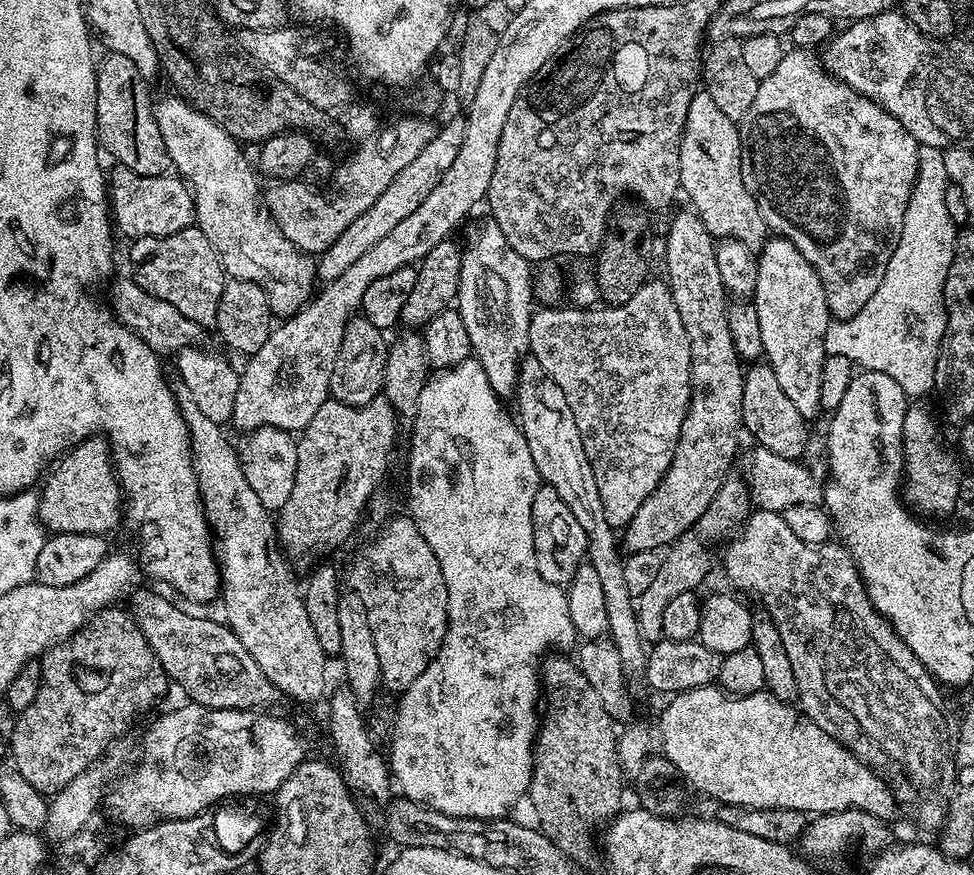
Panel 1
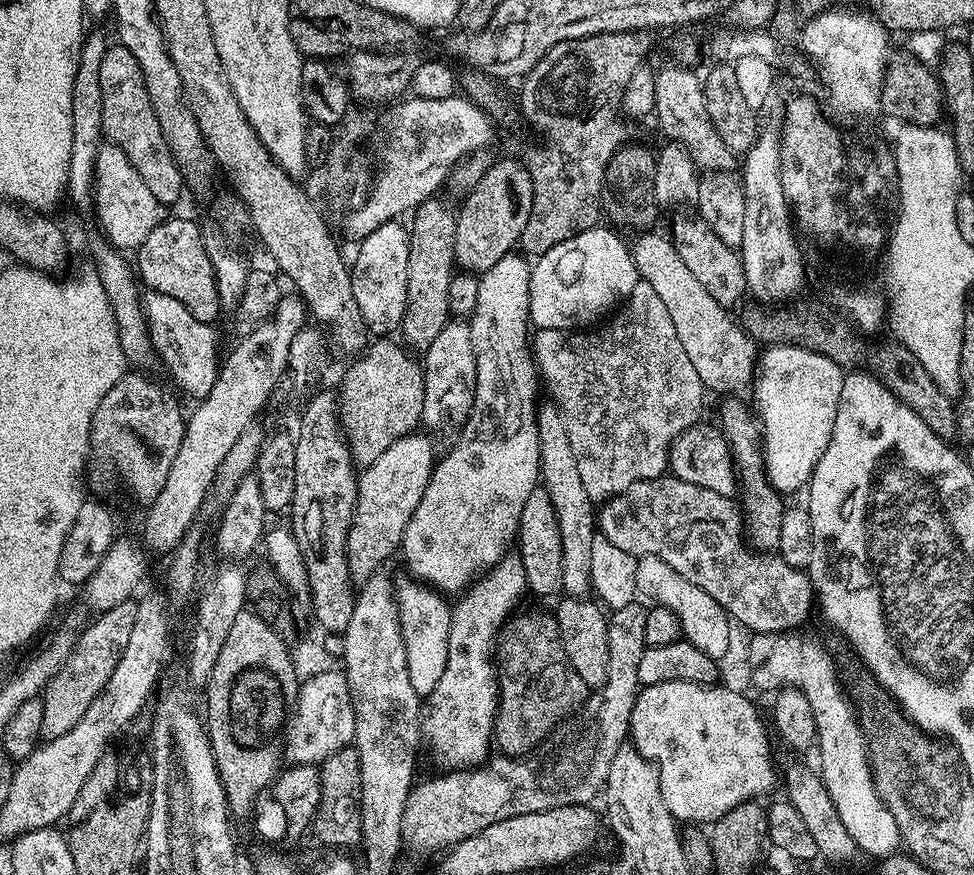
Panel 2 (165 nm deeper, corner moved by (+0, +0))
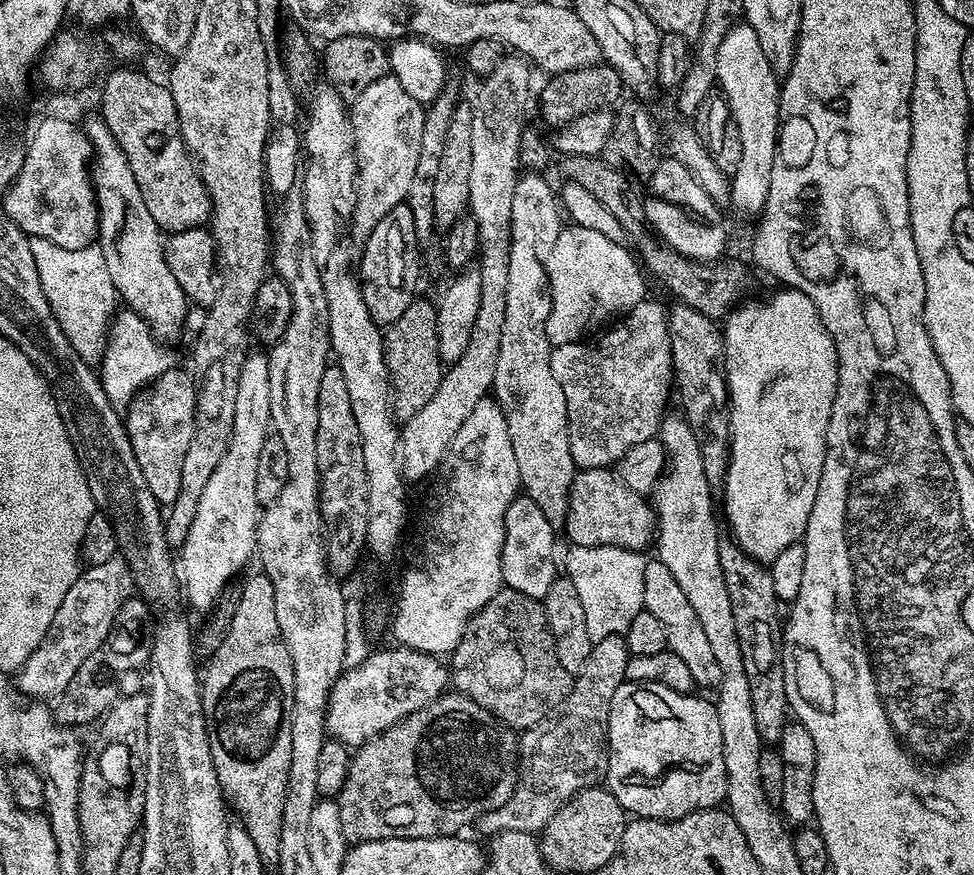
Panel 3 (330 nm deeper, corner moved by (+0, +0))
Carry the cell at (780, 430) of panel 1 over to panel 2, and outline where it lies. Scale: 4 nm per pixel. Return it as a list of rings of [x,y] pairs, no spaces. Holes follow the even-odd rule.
[[[644,230],[639,233],[636,241],[631,241],[630,247],[634,266],[638,270],[643,283],[654,286],[658,298],[662,298],[662,303],[669,311],[670,320],[674,323],[674,330],[681,339],[681,345],[689,355],[690,362],[694,365],[694,370],[702,379],[704,386],[709,390],[716,390],[719,394],[741,395],[747,393],[755,379],[755,367],[758,363],[758,345],[751,335],[745,331],[739,323],[729,314],[729,311],[714,301],[709,293],[702,287],[702,282],[695,278],[694,272],[687,269],[686,262],[679,257],[674,249],[671,239],[667,235],[659,236],[659,231]]]

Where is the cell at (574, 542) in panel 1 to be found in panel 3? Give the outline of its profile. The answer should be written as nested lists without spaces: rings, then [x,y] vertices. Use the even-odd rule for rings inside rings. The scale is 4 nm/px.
[[[523,494],[517,495],[516,500],[510,502],[510,510],[506,510],[504,515],[502,578],[505,585],[530,598],[543,601],[544,595],[550,590],[558,575],[556,536],[557,529],[553,528],[546,514],[542,514],[538,502]]]

